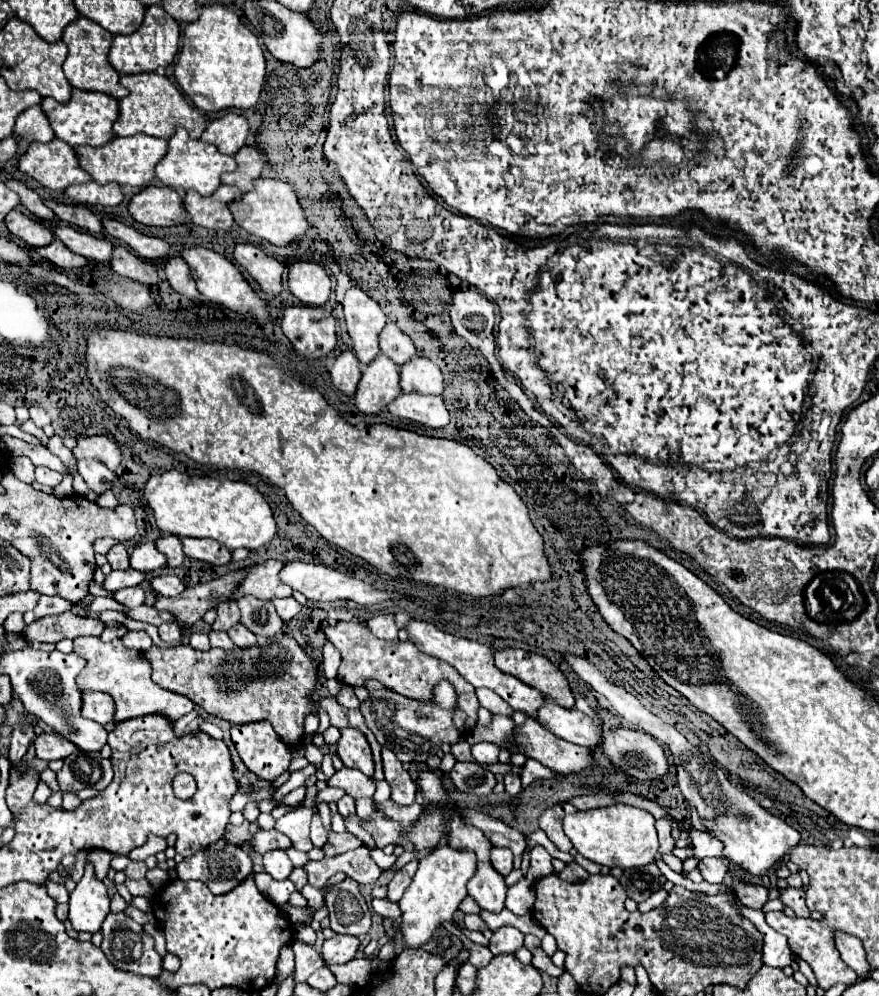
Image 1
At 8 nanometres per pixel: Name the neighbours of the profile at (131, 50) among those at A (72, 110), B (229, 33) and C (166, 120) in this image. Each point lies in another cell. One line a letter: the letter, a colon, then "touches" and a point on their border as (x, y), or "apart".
A: apart
B: touches (179, 47)
C: touches (139, 73)

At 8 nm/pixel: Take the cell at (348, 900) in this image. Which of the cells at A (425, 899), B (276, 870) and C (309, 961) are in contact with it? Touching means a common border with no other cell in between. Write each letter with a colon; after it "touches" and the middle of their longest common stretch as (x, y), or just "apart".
A: apart
B: apart
C: apart

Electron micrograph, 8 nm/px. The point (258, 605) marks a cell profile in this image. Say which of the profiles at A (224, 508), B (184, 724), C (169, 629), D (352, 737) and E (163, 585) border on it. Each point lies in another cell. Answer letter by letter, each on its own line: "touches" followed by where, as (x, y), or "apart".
A: apart
B: apart
C: apart
D: apart
E: apart

